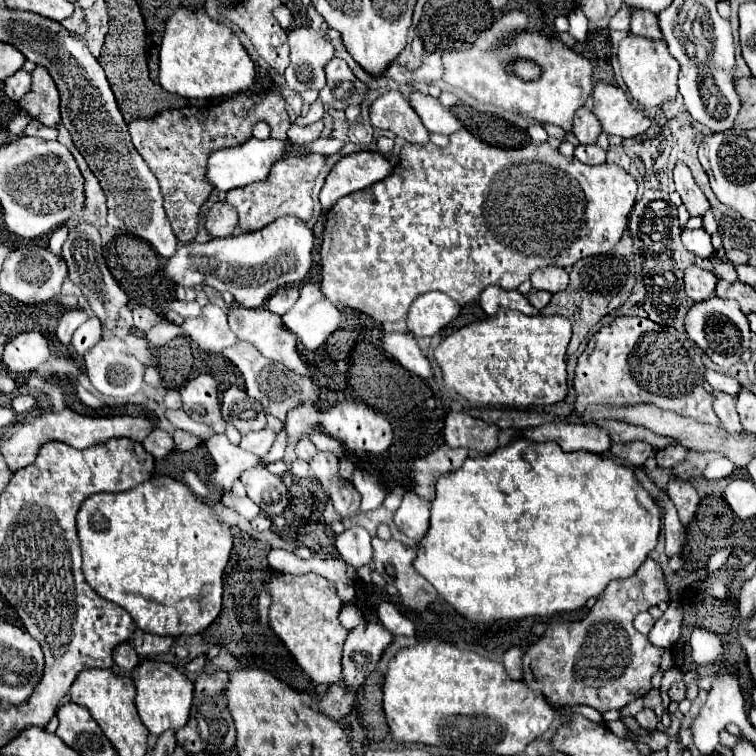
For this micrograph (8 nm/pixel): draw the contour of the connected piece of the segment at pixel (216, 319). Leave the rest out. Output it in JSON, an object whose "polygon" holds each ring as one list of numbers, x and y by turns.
{"polygon":[[215,304,203,306,197,318,185,318,181,328,201,350,211,354,221,354,223,348,229,348,239,340,227,324,227,312]]}

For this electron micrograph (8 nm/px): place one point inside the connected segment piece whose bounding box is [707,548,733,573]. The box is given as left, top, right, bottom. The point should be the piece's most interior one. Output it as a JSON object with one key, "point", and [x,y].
{"point":[717,559]}

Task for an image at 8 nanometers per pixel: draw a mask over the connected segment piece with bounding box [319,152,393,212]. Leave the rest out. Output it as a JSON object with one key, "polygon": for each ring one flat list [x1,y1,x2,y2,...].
{"polygon":[[355,152,341,158,325,178,319,194,323,210,331,210,339,198,351,192,373,186,377,180,385,180,389,172,393,172,393,166,379,152]]}

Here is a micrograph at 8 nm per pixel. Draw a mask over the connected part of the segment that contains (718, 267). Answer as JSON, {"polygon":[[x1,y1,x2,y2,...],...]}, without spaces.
{"polygon":[[709,259,715,271,721,276,721,278,734,282,737,280,737,273,734,265,730,265,720,261,719,259]]}

